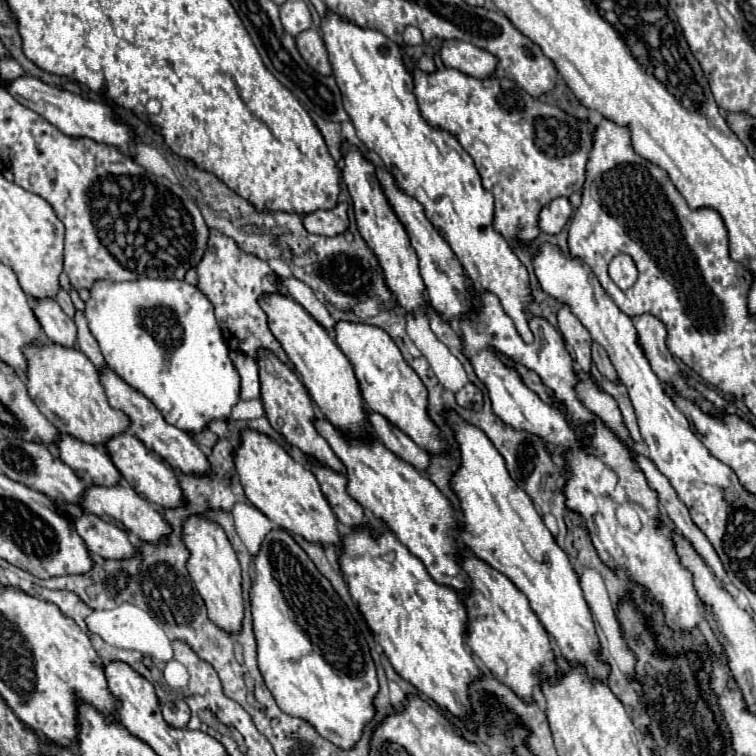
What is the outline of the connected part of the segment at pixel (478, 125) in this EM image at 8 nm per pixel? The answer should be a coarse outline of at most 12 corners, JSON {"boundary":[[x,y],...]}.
{"boundary":[[415,68],[421,116],[457,136],[495,230],[535,240],[583,188],[589,124],[507,78]]}

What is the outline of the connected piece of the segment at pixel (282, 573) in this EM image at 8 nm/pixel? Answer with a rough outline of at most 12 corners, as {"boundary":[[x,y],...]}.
{"boundary":[[287,530],[249,588],[267,688],[353,748],[379,690],[359,626]]}

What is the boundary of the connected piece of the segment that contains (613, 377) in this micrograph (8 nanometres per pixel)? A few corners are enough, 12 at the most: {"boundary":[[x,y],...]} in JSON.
{"boundary":[[593,344],[593,364],[603,378],[619,382],[607,352]]}

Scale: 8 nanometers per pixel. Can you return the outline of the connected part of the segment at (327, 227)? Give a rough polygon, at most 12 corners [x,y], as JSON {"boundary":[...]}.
{"boundary":[[347,204],[317,210],[303,220],[305,230],[337,236],[349,228]]}

